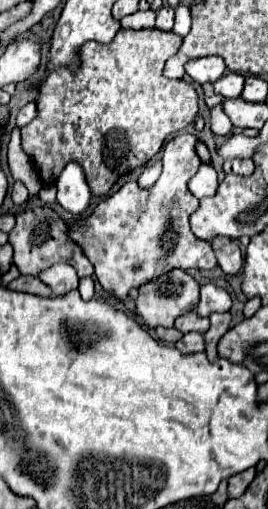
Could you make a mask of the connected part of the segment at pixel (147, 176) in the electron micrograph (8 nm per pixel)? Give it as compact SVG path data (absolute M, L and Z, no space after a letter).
M155 158L153 164L145 166L145 170L135 178L135 182L139 184L139 188L149 188L151 184L154 184L155 181L159 178L162 170L162 164L160 160Z

